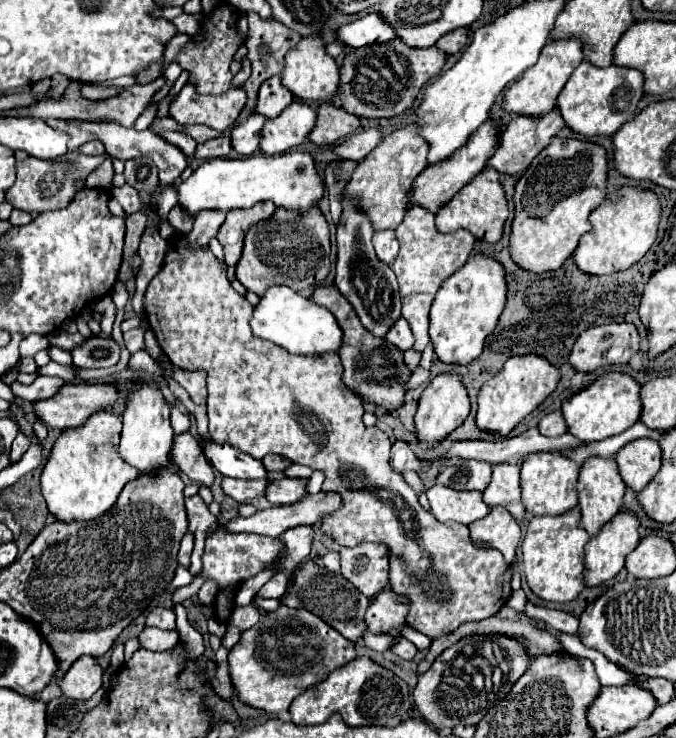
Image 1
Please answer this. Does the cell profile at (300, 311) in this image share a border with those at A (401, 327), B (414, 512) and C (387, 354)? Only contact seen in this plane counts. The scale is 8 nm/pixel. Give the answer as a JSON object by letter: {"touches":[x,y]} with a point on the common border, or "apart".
{"A":"apart","B":{"touches":[280,345]},"C":{"touches":[335,319]}}

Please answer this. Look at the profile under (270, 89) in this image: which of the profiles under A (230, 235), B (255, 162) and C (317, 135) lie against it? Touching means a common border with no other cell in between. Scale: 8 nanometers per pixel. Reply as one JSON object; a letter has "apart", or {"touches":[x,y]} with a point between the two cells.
{"A":"apart","B":"apart","C":"apart"}

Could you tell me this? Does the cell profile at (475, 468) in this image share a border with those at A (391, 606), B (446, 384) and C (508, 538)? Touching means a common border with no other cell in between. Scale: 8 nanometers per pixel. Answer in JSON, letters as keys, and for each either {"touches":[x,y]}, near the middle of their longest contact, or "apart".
{"A":"apart","B":"apart","C":"apart"}

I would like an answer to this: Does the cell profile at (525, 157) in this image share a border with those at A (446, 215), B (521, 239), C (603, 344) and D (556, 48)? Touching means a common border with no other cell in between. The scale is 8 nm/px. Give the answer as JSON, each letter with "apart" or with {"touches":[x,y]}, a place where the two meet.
{"A":{"touches":[494,168]},"B":{"touches":[536,155]},"C":"apart","D":{"touches":[537,115]}}

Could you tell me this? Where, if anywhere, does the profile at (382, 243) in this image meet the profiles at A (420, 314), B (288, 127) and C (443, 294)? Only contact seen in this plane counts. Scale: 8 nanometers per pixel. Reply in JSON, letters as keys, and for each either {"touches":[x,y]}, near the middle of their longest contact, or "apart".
{"A":{"touches":[398,247]},"B":"apart","C":"apart"}

